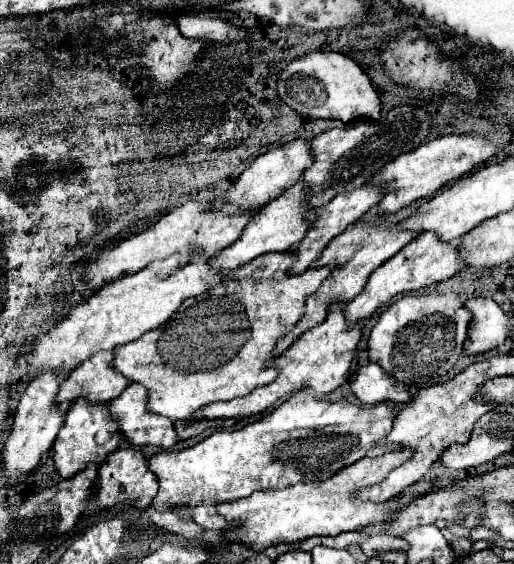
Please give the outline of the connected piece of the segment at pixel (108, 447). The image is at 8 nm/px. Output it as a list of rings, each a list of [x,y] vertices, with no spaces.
[[[84,397],[76,399],[70,405],[70,409],[66,413],[64,427],[60,429],[60,433],[52,445],[54,465],[56,465],[56,471],[62,479],[74,477],[90,461],[96,461],[96,463],[106,461],[106,455],[120,447],[122,433],[116,429],[116,423],[112,421],[108,407],[110,407],[108,403],[92,403],[92,401],[86,401]]]

